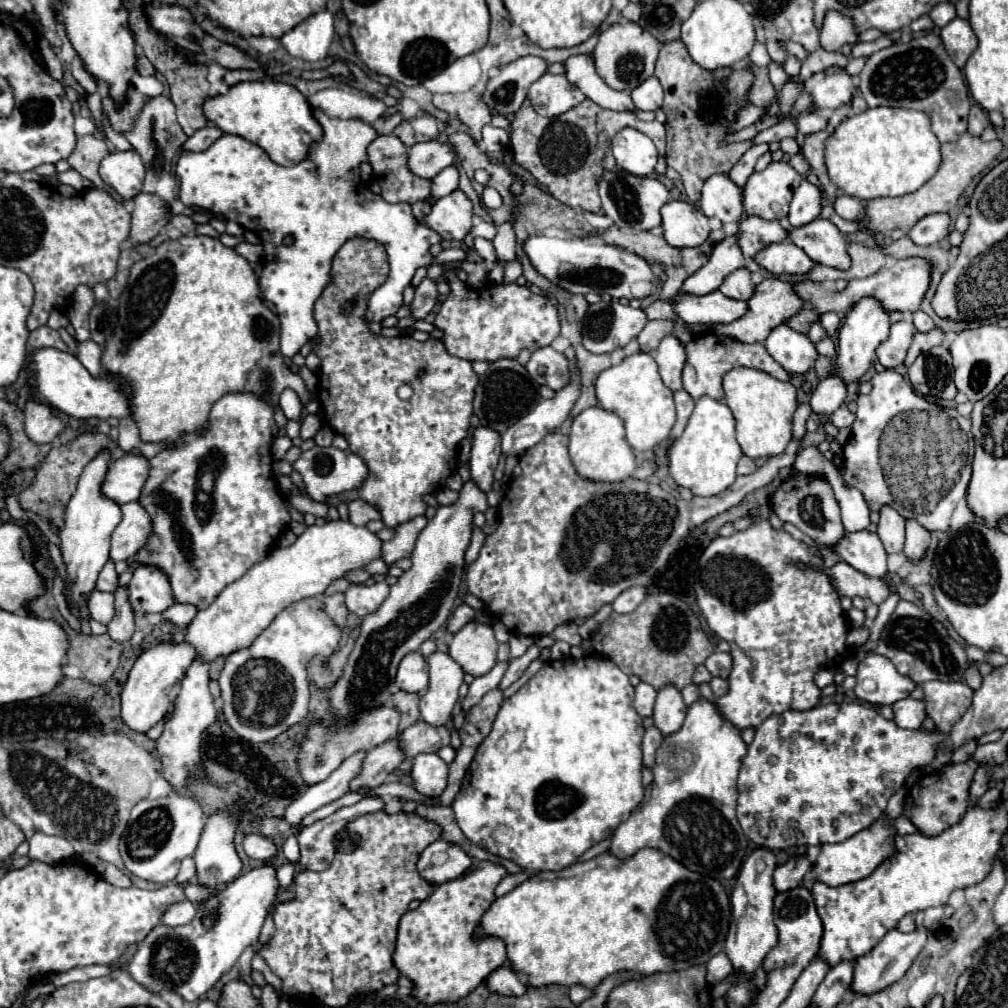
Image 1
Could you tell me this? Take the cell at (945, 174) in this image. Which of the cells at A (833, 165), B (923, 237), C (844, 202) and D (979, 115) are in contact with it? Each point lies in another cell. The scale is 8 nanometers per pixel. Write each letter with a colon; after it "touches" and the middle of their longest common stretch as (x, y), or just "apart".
A: touches (919, 186)
B: touches (925, 217)
C: touches (862, 215)
D: touches (972, 134)

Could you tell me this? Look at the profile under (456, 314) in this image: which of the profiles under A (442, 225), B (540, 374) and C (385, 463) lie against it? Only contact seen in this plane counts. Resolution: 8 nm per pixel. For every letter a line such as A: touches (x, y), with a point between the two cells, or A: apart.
A: apart
B: touches (540, 347)
C: touches (451, 354)

